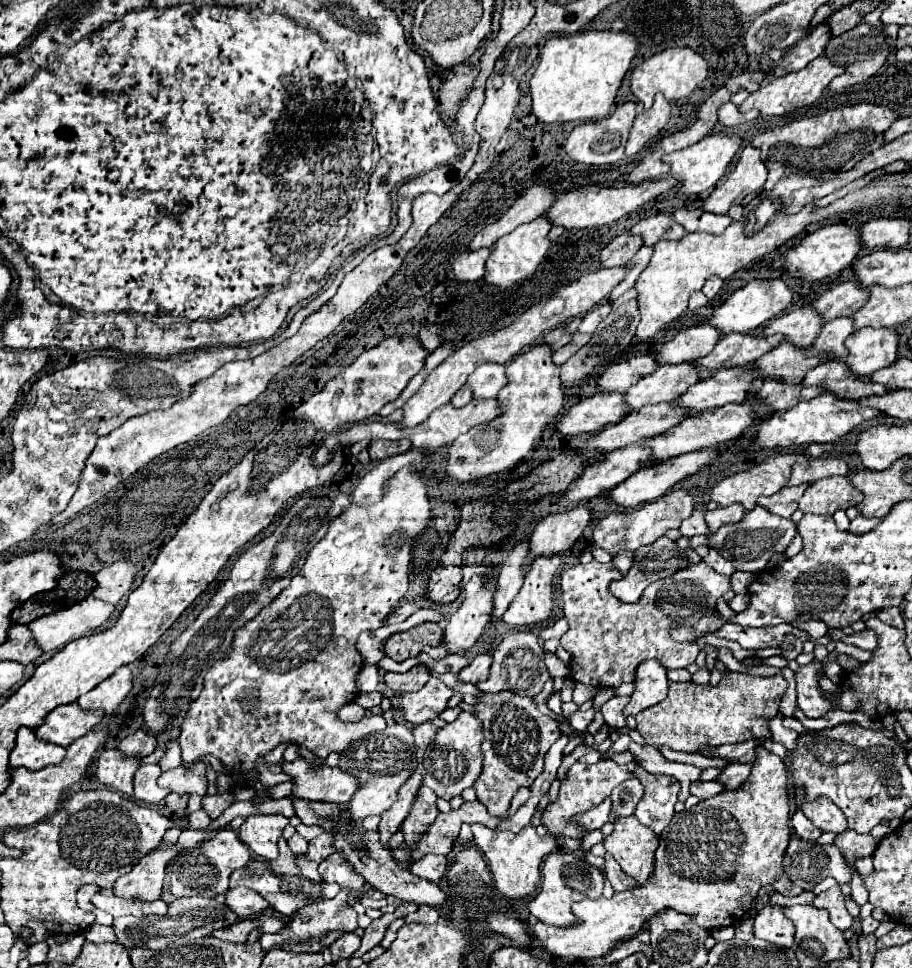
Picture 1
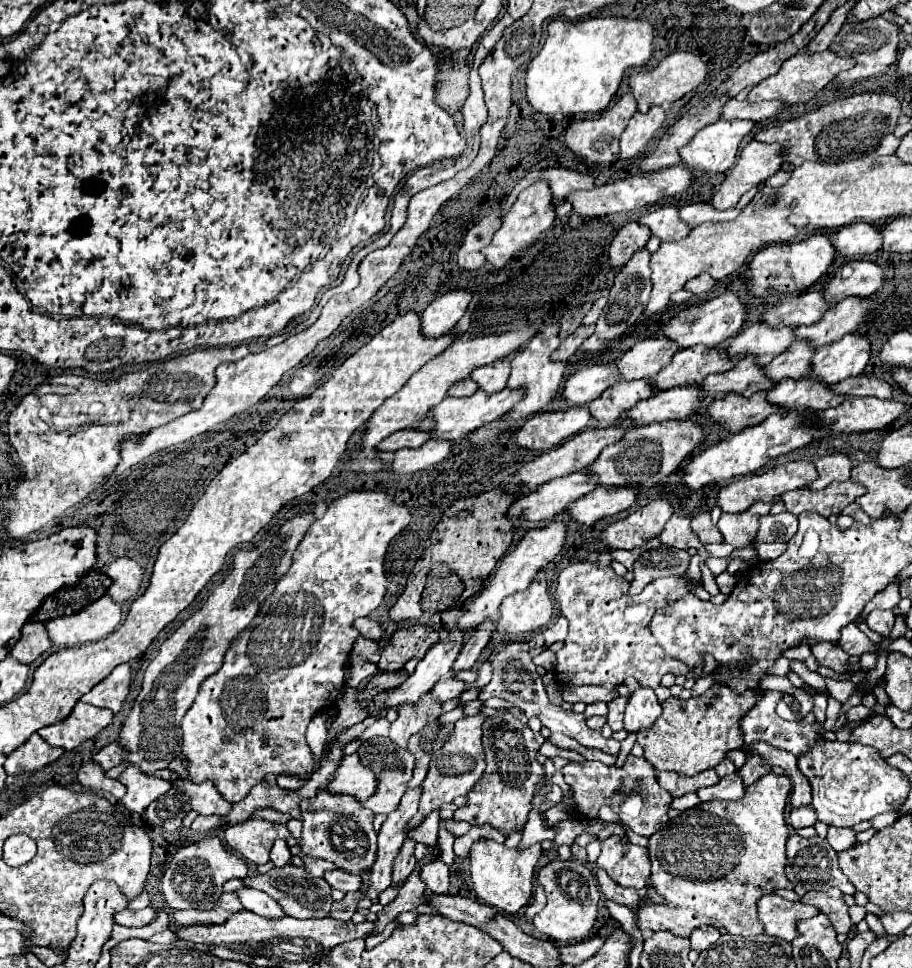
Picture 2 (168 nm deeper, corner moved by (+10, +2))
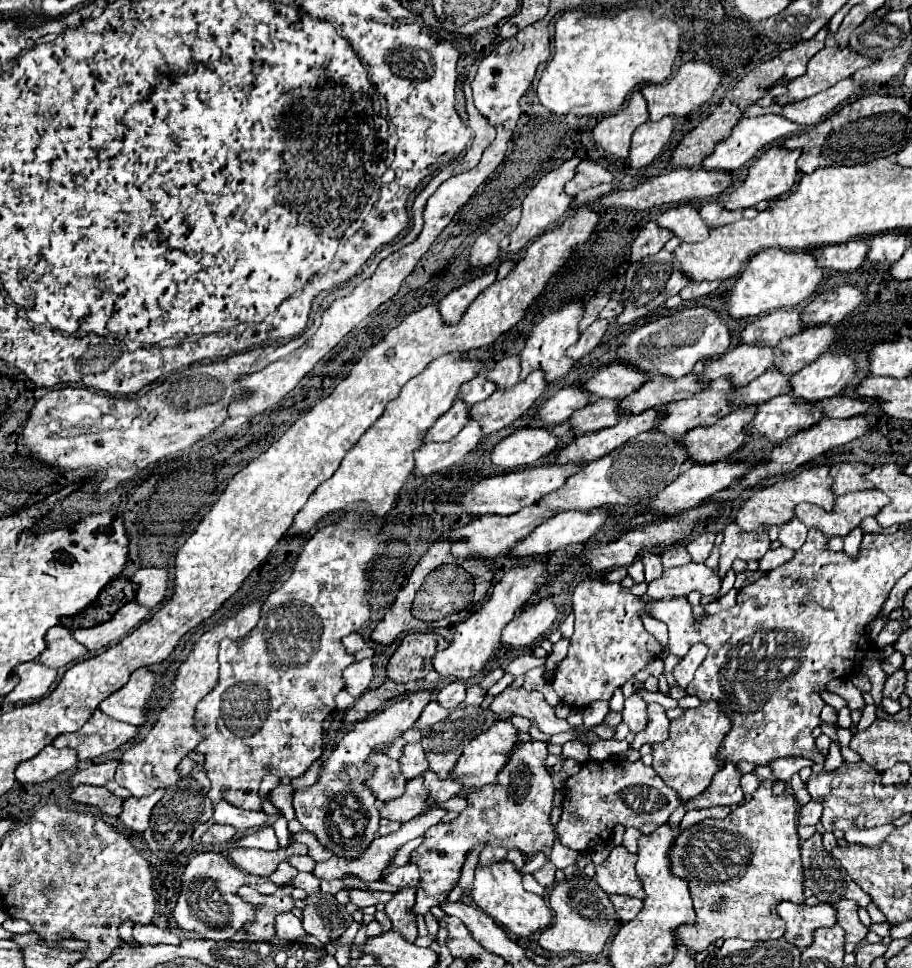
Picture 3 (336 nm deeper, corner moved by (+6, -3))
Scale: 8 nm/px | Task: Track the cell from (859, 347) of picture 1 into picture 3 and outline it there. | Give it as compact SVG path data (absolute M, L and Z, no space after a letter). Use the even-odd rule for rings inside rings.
M825 352L813 364L805 366L789 378L795 398L805 402L819 402L823 398L837 396L845 384L853 378L855 364L843 354Z

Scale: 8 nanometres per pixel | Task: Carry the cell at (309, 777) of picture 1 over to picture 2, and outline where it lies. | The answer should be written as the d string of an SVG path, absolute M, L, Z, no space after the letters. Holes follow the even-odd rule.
M349 755L341 759L337 771L333 773L333 779L327 781L325 789L335 795L343 793L355 797L357 801L365 801L375 791L375 785L377 781L373 773L359 763L357 755Z

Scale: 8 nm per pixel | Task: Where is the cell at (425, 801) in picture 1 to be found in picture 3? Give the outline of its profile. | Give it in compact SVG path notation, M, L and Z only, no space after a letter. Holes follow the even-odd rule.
M401 888L391 902L385 904L385 914L393 924L393 930L399 932L407 942L415 942L417 926L415 926L415 890Z

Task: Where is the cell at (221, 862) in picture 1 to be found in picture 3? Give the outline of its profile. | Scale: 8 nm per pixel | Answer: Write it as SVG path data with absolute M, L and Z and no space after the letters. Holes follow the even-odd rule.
M205 852L189 858L183 872L183 890L173 910L177 926L197 932L205 940L233 940L237 932L245 930L245 926L255 920L253 906L237 896L237 890L241 886L251 886L261 894L273 894L277 890L277 886L269 878L245 874L243 870L235 868L223 854Z

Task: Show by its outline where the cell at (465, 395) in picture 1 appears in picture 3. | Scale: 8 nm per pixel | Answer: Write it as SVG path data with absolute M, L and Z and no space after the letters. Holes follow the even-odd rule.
M475 376L473 380L469 380L469 382L465 382L463 386L461 386L461 398L469 404L469 406L473 406L473 404L477 404L477 402L481 402L481 400L487 400L493 392L495 392L495 384L493 382L489 382L487 378L483 378L483 376Z

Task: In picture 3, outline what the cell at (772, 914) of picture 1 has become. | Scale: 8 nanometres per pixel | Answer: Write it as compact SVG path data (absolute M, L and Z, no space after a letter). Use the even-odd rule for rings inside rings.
M781 902L777 906L779 916L787 924L785 940L795 944L799 950L805 950L813 944L813 932L823 926L835 926L835 908L831 904L817 904L817 906L805 906L805 904L791 904Z

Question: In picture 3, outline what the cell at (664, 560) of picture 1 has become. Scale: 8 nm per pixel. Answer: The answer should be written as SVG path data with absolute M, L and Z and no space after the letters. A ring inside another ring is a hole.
M691 562L673 570L665 570L663 578L649 584L647 594L653 600L689 596L691 592L699 592L701 596L713 596L719 592L719 586L721 580L711 568L707 568L705 564Z

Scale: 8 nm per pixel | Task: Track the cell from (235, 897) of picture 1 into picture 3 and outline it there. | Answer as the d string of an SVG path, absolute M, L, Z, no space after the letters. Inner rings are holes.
M285 912L285 914L279 914L277 916L277 938L285 938L289 942L297 940L297 938L303 938L307 936L307 932L303 930L303 924L297 916L293 916L291 912Z

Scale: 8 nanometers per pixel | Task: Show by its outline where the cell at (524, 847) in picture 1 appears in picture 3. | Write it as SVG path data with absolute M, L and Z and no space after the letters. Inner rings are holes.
M497 862L489 868L477 868L471 896L477 908L489 914L497 924L505 926L509 932L513 932L519 938L527 938L529 934L543 930L551 924L551 910L547 908L543 896L525 892L521 880L523 880L521 872L517 872L511 862Z

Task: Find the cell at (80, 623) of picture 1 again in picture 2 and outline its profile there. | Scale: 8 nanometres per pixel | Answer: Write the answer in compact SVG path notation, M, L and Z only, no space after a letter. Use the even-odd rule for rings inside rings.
M103 595L89 607L69 617L57 617L45 623L53 647L75 647L87 641L107 637L121 621L121 605Z

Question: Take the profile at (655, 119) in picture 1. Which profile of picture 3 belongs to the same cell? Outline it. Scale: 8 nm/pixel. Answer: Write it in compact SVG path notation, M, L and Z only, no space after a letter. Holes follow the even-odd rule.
M665 116L659 122L649 120L649 122L641 124L633 132L633 140L631 140L631 152L629 152L631 166L643 168L643 166L651 164L655 160L655 156L659 156L659 152L667 144L667 140L671 138L671 132L673 132L673 120L669 116Z

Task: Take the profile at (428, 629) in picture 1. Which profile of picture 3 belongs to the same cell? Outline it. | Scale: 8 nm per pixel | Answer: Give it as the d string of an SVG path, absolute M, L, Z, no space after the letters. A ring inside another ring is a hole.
M433 632L407 634L387 664L387 676L397 684L423 680L433 670L433 654L447 646L449 642Z

